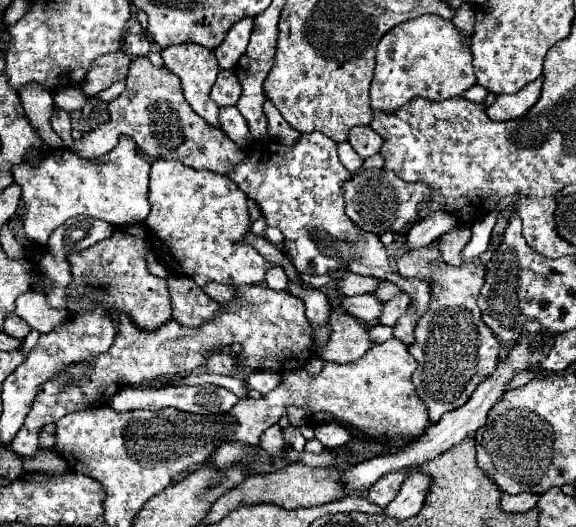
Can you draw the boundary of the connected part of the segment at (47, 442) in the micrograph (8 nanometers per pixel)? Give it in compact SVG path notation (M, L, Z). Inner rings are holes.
M46 424L42 430L40 430L40 438L38 438L40 442L40 448L52 448L52 444L54 444L54 424Z

